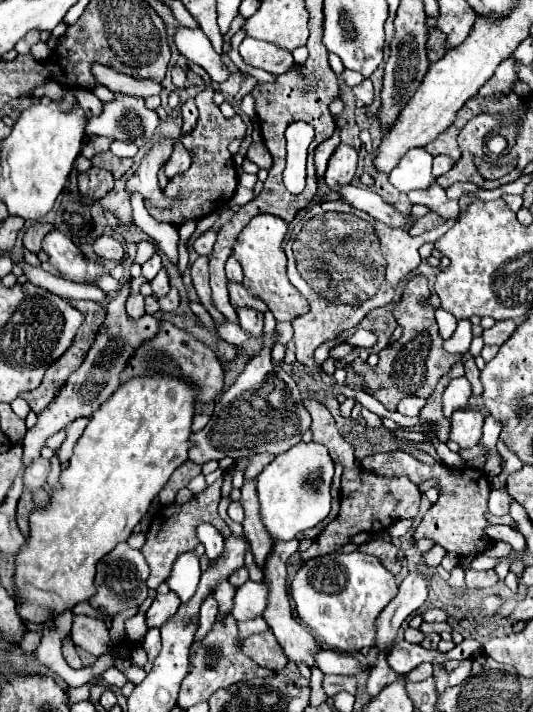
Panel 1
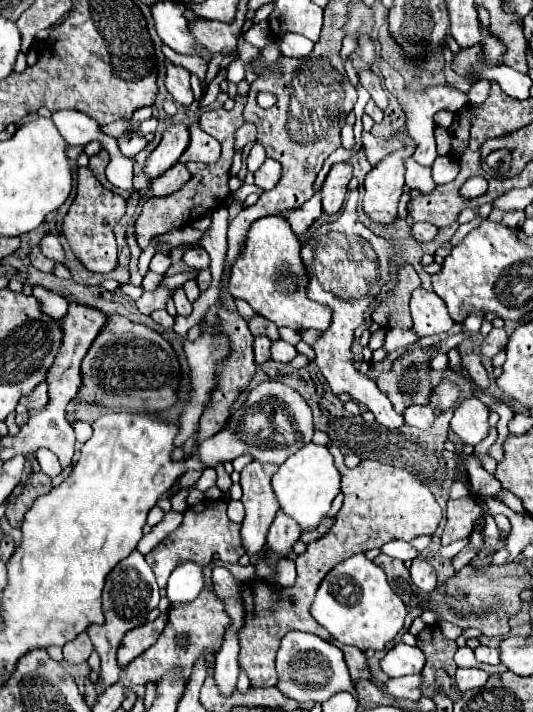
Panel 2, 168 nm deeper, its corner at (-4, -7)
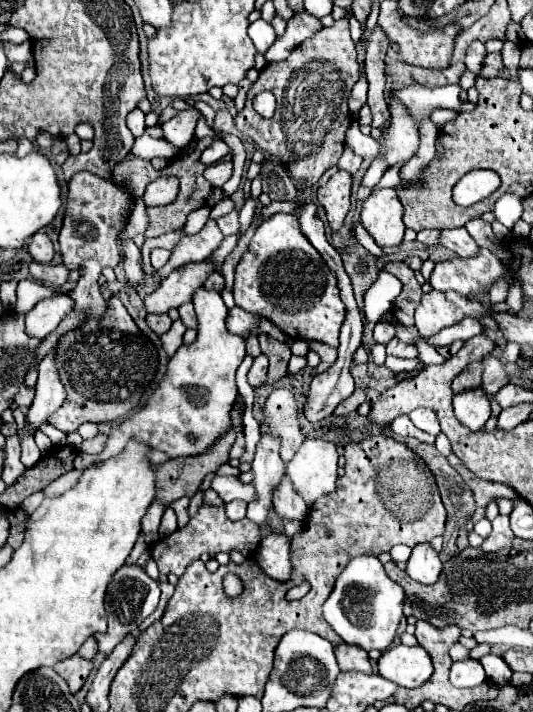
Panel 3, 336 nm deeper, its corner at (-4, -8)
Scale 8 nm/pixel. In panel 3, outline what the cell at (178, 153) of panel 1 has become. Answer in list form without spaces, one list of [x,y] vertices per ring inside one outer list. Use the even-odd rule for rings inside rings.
[[[160,176],[158,180],[154,180],[146,186],[142,200],[146,206],[164,206],[164,204],[174,202],[176,194],[178,194],[178,178]]]

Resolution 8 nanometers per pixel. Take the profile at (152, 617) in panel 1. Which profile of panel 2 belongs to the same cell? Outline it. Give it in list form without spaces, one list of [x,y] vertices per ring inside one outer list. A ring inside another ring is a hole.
[[[166,613],[158,615],[156,621],[152,623],[144,623],[138,629],[132,629],[130,633],[126,633],[126,637],[122,639],[122,645],[116,653],[116,661],[118,667],[126,667],[132,659],[136,659],[140,653],[144,653],[150,645],[154,645],[154,641],[158,639],[158,635],[162,633],[164,625],[166,625]]]

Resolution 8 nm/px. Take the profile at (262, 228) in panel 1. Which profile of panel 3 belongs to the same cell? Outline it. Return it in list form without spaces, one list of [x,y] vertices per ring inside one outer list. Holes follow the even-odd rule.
[[[274,214],[256,228],[246,254],[236,266],[234,300],[236,306],[264,316],[294,340],[318,340],[334,348],[338,346],[338,332],[346,314],[344,304],[340,300],[340,290],[334,272],[326,266],[314,246],[310,246],[310,242],[304,238],[294,214]]]

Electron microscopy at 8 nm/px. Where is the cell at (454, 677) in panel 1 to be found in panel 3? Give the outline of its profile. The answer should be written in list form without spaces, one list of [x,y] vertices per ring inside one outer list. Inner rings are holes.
[[[472,658],[464,662],[454,662],[450,670],[450,682],[458,688],[474,688],[486,682],[486,672],[480,662]]]

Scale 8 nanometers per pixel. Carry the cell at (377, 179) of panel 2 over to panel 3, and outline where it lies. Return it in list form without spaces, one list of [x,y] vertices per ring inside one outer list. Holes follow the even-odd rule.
[[[378,188],[362,204],[362,224],[378,246],[390,248],[402,244],[404,222],[402,204],[394,188]]]

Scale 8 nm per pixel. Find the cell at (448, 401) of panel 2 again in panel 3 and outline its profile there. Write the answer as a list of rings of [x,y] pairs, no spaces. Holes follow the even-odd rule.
[[[472,362],[470,366],[466,366],[466,370],[462,370],[454,382],[452,382],[452,392],[460,394],[464,390],[472,390],[478,388],[482,382],[482,364],[480,362]]]

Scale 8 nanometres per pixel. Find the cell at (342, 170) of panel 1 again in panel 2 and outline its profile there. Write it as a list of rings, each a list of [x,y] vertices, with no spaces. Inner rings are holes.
[[[336,163],[330,169],[330,173],[322,185],[322,191],[320,191],[324,213],[334,215],[342,209],[350,179],[352,179],[352,167],[348,163]]]

